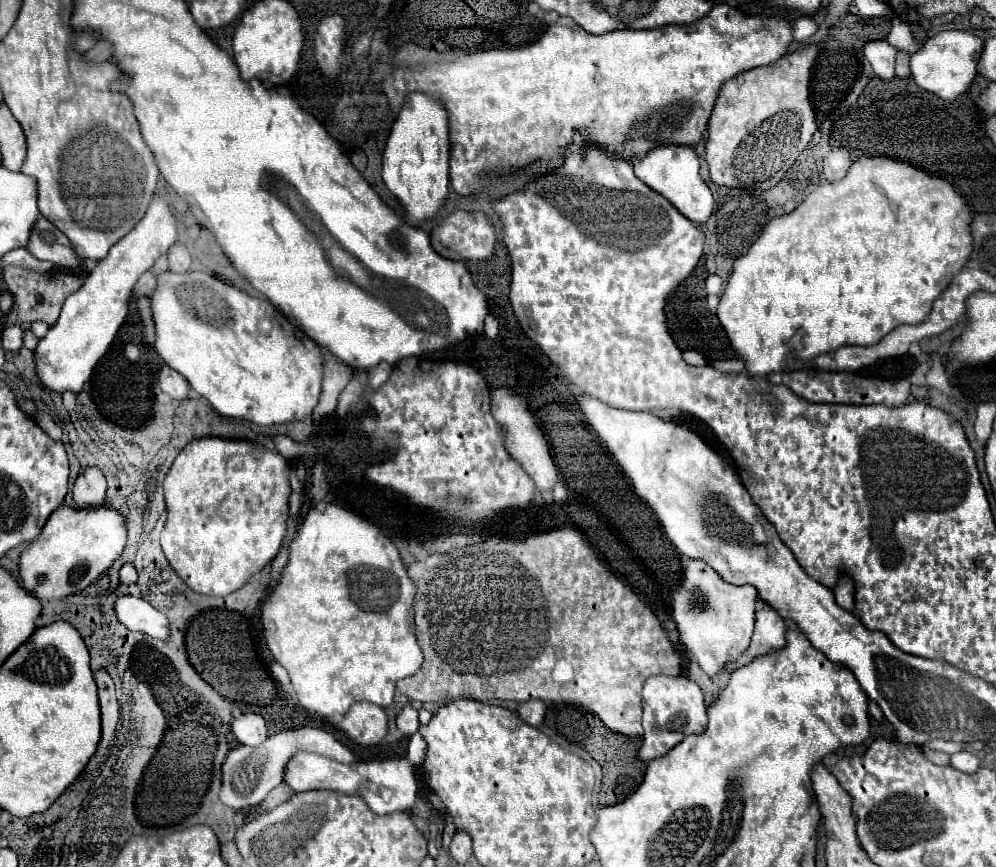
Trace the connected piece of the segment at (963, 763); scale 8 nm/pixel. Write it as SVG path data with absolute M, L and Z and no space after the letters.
M959 751L951 755L951 767L965 771L965 773L973 773L979 769L979 759L969 751Z

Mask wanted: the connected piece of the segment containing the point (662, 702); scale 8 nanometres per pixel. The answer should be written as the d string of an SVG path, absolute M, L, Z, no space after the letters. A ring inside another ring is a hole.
M653 675L643 687L643 745L639 749L639 759L653 761L669 753L677 743L681 743L691 733L703 733L707 725L707 705L703 691L689 677L679 675Z

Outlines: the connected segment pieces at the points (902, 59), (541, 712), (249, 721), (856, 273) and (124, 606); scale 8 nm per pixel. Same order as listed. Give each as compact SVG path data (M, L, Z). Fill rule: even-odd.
M899 51L897 55L897 77L909 77L909 53Z
M531 699L531 701L519 703L515 713L517 713L517 715L521 717L521 721L525 721L527 725L541 727L543 717L545 717L545 703L539 701L539 699Z
M241 713L239 717L233 719L231 729L233 729L233 735L237 737L237 741L241 745L257 747L257 745L261 745L265 741L267 725L265 725L265 719L261 715Z
M861 157L849 167L849 173L841 181L817 187L805 197L805 201L793 213L769 221L769 225L755 239L749 251L743 257L735 259L733 273L729 275L729 281L721 295L721 303L717 307L717 317L723 329L727 331L731 347L745 361L749 375L769 375L773 371L781 371L785 365L793 365L795 359L813 363L817 355L835 351L845 345L875 345L895 327L919 325L929 317L933 301L943 297L943 291L951 285L955 273L961 271L969 261L969 253L973 245L971 219L973 215L967 205L967 199L959 191L955 191L955 187L949 181L933 177L921 169L915 169L909 163L893 161L887 157Z
M133 595L117 597L115 611L117 611L119 621L129 631L149 635L157 641L167 641L167 637L169 637L169 619L161 611L151 607L145 599L133 597Z

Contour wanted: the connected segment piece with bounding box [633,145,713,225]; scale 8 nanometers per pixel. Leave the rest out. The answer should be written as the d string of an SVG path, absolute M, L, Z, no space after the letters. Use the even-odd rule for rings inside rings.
M667 145L657 147L651 153L647 153L641 161L633 161L635 175L653 191L661 193L665 199L671 201L671 205L681 211L689 221L697 225L705 225L713 213L713 195L709 187L699 177L699 159L693 151L693 147L681 147L681 145Z

